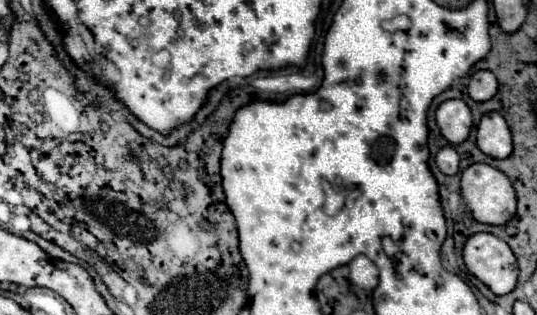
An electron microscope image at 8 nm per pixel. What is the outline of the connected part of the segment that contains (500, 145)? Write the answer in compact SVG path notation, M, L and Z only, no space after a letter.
M487 113L477 127L477 145L479 149L495 159L505 159L513 151L511 131L503 115Z

